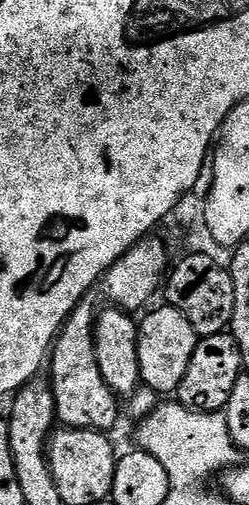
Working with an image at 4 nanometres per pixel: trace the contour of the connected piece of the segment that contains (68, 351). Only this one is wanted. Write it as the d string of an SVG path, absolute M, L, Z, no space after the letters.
M93 298L81 299L76 309L62 324L58 338L52 344L52 354L48 359L48 382L54 393L54 413L63 428L72 431L113 432L120 415L120 399L104 381L100 365L96 365L96 345L94 344L94 320L100 310Z

